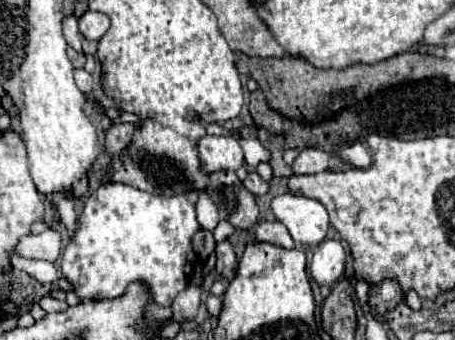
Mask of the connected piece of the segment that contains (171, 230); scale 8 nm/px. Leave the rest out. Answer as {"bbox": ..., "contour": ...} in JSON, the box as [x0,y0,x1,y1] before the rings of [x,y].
{"bbox":[61,181,197,305],"contour":[[[103,181],[85,201],[79,229],[63,251],[61,271],[79,299],[113,299],[123,295],[131,281],[145,281],[151,289],[151,301],[171,305],[191,277],[195,263],[191,239],[197,229],[195,205],[185,195],[159,197]]]}

